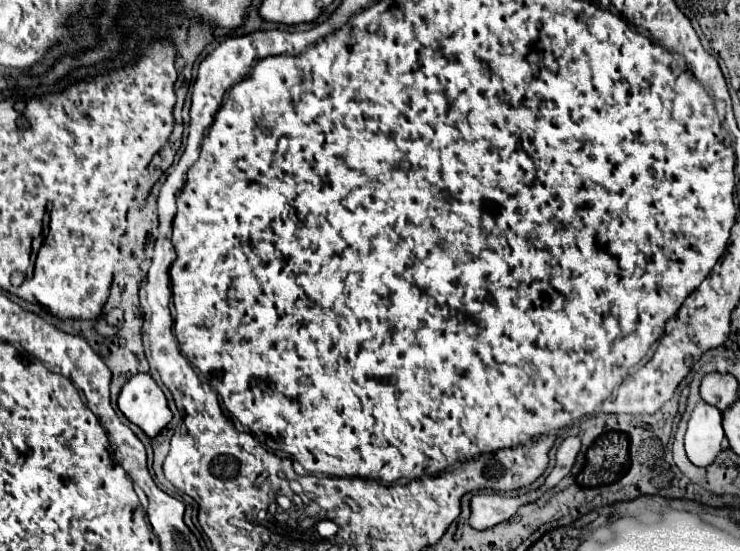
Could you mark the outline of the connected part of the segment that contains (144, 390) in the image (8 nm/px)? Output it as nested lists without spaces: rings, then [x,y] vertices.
[[[136,374],[124,384],[118,396],[118,408],[132,424],[140,426],[148,438],[160,434],[172,420],[166,396],[150,374]]]

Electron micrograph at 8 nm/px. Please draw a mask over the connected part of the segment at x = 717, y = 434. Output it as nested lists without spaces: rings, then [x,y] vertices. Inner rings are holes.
[[[698,402],[694,408],[688,430],[684,438],[686,456],[694,466],[710,466],[718,452],[722,450],[724,430],[722,430],[722,414],[714,406],[706,402]]]

